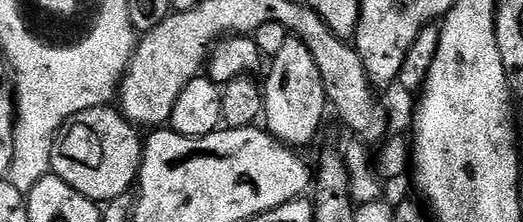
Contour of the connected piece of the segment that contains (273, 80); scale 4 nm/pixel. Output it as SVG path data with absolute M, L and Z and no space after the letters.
M290 35L285 45L270 59L269 65L272 66L268 69L268 78L262 81L262 121L267 132L285 145L301 147L310 144L324 121L324 109L329 108L328 96L322 87L322 75L318 71L318 63L314 63L314 55L310 55L306 43Z

